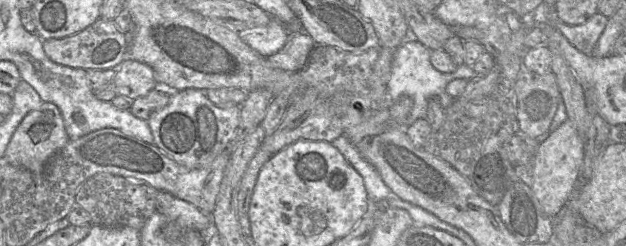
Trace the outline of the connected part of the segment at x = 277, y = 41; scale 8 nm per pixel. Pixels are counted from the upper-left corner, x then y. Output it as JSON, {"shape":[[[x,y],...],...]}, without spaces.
{"shape":[[[273,17],[264,27],[238,33],[244,43],[266,58],[279,52],[290,37],[286,26]]]}

